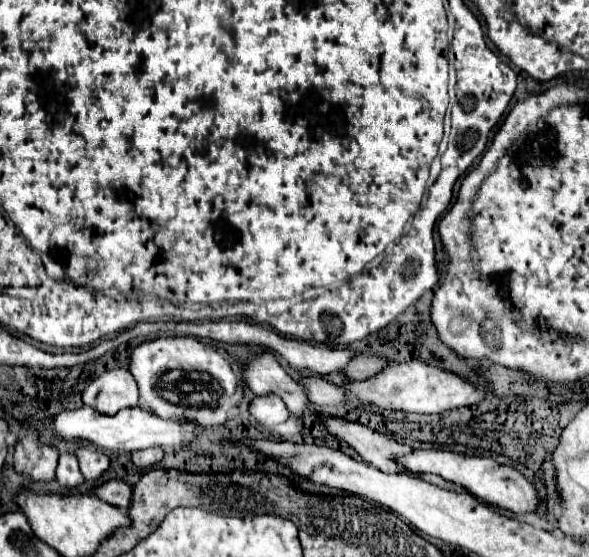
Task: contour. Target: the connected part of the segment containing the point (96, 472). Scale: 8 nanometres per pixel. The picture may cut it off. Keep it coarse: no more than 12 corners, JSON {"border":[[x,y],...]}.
{"border":[[77,448],[85,480],[97,480],[109,468],[109,456],[95,448]]}

